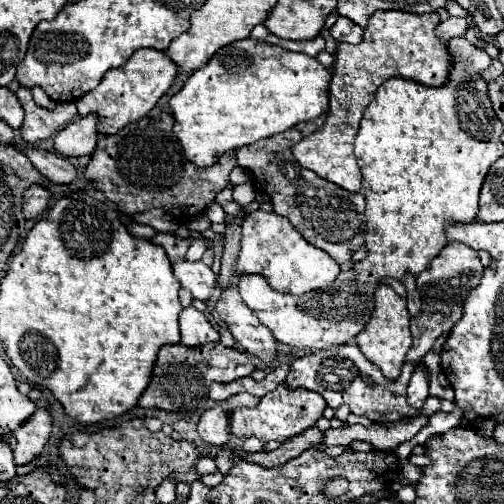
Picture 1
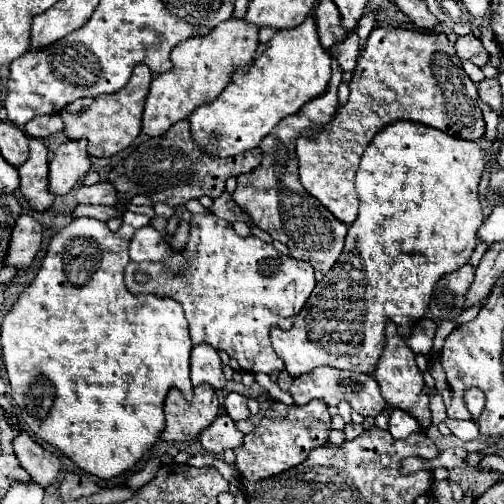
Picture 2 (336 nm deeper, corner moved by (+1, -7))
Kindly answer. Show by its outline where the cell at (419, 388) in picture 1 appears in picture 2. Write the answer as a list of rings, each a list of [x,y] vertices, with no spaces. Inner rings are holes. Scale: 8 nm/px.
[[[395,409],[391,413],[391,419],[389,419],[389,433],[395,437],[395,439],[407,439],[411,433],[417,433],[421,431],[421,425],[417,423],[415,417],[411,417],[409,413],[401,411],[401,409]]]

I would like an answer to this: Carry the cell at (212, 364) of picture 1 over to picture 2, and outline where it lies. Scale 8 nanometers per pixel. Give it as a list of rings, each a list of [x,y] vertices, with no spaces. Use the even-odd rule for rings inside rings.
[[[209,385],[193,387],[193,399],[187,401],[183,393],[173,387],[165,397],[167,425],[161,433],[165,441],[193,441],[219,415],[217,391]]]

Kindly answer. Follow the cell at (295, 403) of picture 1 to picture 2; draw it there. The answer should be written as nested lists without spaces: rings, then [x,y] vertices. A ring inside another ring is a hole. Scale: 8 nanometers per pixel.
[[[311,401],[303,407],[297,405],[281,405],[271,407],[267,415],[263,415],[261,423],[245,435],[243,447],[235,449],[237,455],[237,469],[241,471],[241,485],[247,487],[247,483],[255,483],[259,479],[265,479],[269,475],[277,475],[281,471],[287,471],[299,463],[303,463],[313,447],[321,447],[327,441],[327,433],[331,425],[331,415],[327,411],[327,405],[321,401]]]

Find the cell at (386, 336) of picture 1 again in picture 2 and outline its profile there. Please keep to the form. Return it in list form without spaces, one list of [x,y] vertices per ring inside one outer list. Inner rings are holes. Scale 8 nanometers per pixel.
[[[387,323],[385,329],[385,347],[383,353],[379,357],[379,363],[375,367],[375,379],[381,387],[381,393],[385,397],[385,401],[397,409],[403,409],[407,413],[411,413],[419,425],[423,427],[423,431],[427,431],[427,427],[431,425],[431,413],[429,413],[429,395],[423,393],[425,381],[423,381],[423,373],[419,371],[417,363],[415,363],[415,353],[413,349],[405,343],[405,339],[399,335],[395,323]]]

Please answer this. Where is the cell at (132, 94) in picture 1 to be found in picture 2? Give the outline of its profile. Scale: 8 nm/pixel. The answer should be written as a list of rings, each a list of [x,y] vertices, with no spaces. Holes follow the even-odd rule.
[[[137,65],[129,83],[111,95],[101,95],[93,99],[79,99],[69,103],[61,109],[61,117],[65,121],[65,137],[67,139],[87,139],[87,153],[93,157],[111,157],[125,147],[129,147],[135,137],[141,133],[141,117],[143,117],[143,103],[149,93],[149,85],[153,81],[153,73],[147,65]]]

